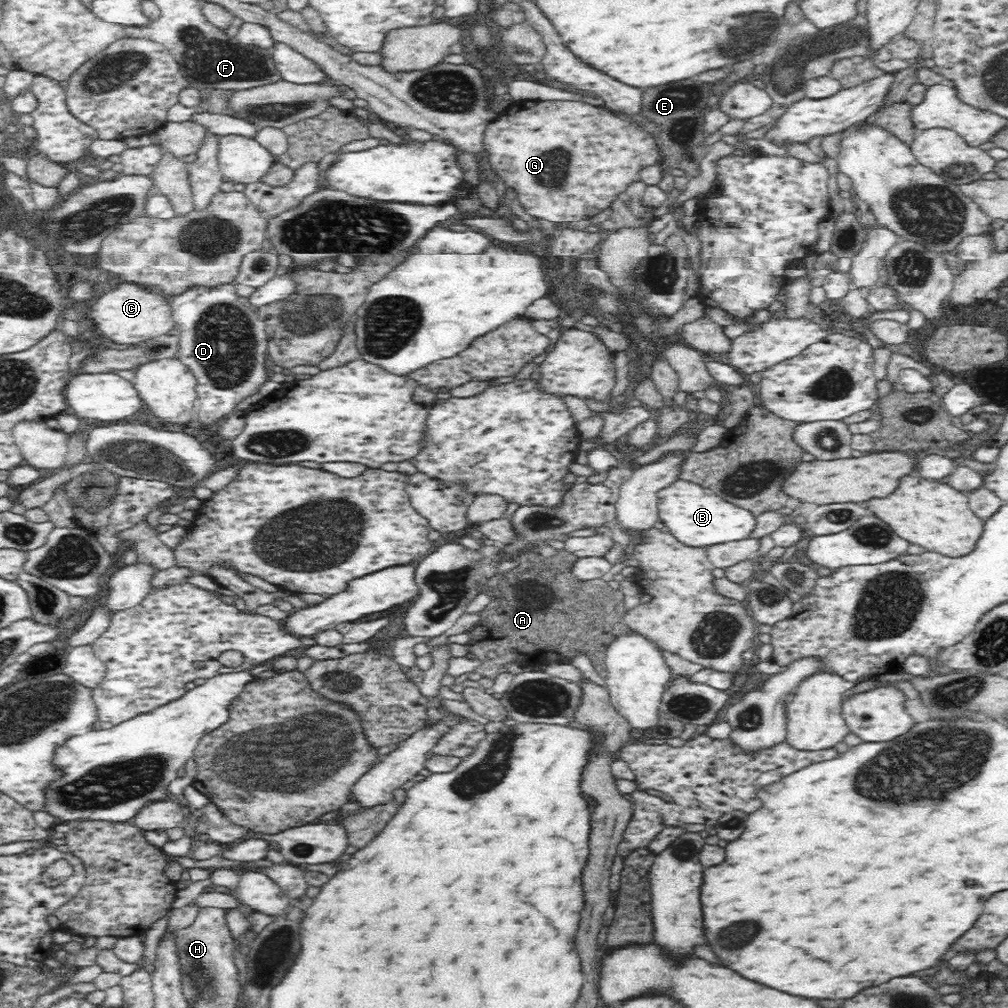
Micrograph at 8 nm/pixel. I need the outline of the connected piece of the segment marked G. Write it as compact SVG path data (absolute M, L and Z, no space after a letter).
M522 100L515 101L510 105L510 108L504 110L504 114L500 118L496 118L494 122L490 122L486 127L483 138L483 148L488 153L488 161L496 175L503 182L516 192L520 204L525 208L525 211L530 216L541 220L542 222L554 223L570 223L576 220L588 219L596 216L618 198L621 192L626 190L626 187L639 179L638 173L646 166L656 165L659 154L658 145L654 142L649 130L640 130L635 124L630 123L630 120L622 118L619 114L612 112L606 106L592 106L584 104L584 102L528 102Z

